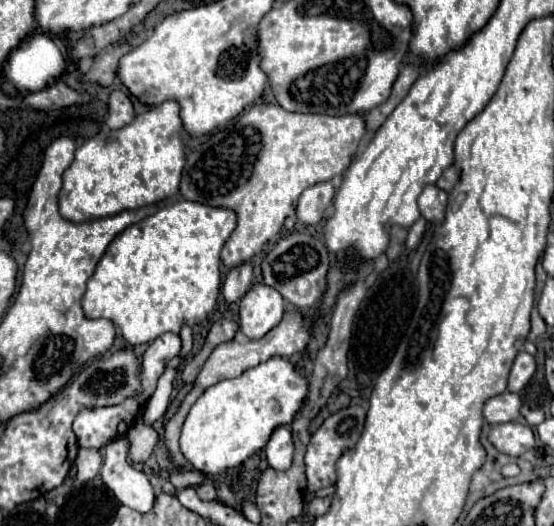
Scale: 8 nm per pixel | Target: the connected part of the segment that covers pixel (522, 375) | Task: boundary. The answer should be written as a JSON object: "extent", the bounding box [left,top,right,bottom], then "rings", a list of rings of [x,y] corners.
{"extent":[508,352,536,392],"rings":[[[520,352],[514,360],[514,366],[512,366],[512,372],[510,372],[510,380],[508,380],[508,390],[510,392],[520,392],[528,382],[530,378],[534,376],[536,372],[536,362],[534,358],[528,354],[528,352]]]}

